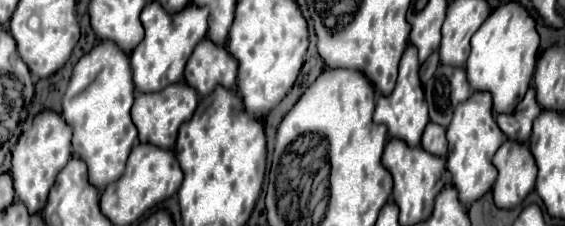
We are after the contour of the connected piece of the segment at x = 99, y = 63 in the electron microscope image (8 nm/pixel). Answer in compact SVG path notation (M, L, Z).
M100 42L74 66L72 80L62 100L62 118L72 128L74 154L88 164L90 184L100 192L124 174L126 160L136 144L138 132L130 116L132 104L134 82L128 56L114 42Z

